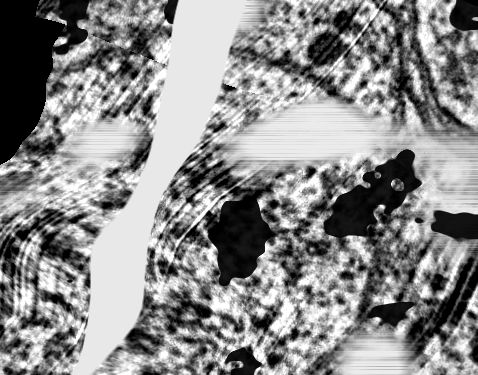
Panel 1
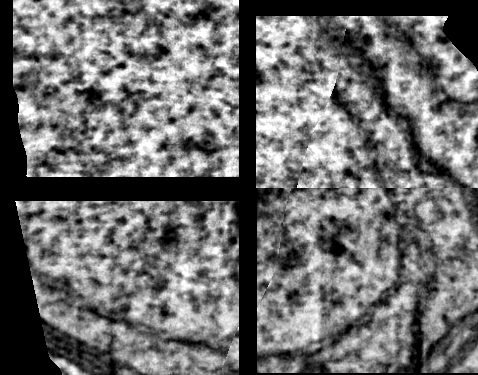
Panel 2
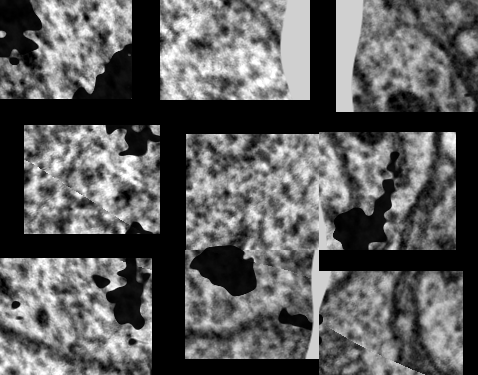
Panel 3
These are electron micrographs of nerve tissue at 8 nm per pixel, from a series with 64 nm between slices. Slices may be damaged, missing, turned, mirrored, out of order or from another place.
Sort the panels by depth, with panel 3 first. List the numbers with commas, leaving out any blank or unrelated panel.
3, 1, 2

